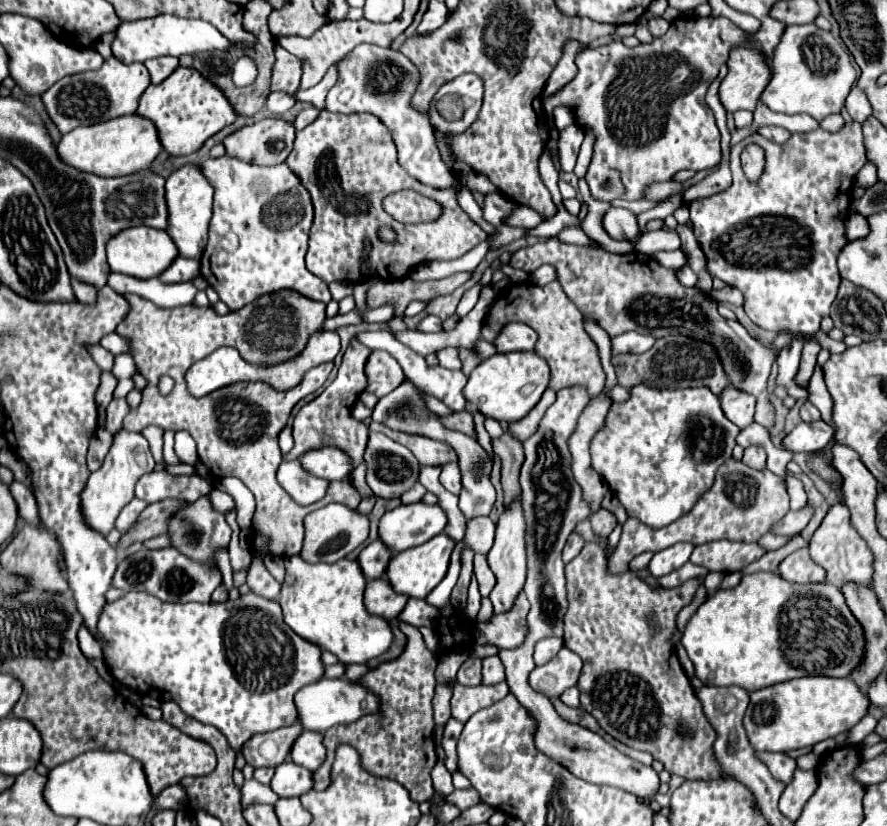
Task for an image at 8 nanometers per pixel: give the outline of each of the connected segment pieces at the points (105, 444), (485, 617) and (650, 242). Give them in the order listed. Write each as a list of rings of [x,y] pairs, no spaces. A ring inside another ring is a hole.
[[[97,430],[91,438],[89,454],[87,454],[87,466],[91,472],[101,468],[101,462],[105,460],[105,454],[109,452],[109,446],[113,444],[113,436],[107,430]]]
[[[488,597],[482,598],[481,607],[477,615],[477,622],[487,622],[493,615],[493,605],[490,599]]]
[[[663,228],[655,232],[645,232],[641,240],[637,240],[635,244],[635,250],[647,256],[659,250],[677,250],[677,248],[681,248],[679,234],[675,230],[663,230]]]

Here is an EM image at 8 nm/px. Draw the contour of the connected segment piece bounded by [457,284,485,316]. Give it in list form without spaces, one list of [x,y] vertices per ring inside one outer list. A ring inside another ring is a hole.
[[[475,284],[473,288],[469,288],[469,290],[463,294],[463,298],[461,298],[459,306],[457,306],[457,314],[459,314],[459,316],[465,316],[465,314],[467,314],[467,312],[477,304],[479,294],[481,294],[483,288],[485,288],[483,284]]]

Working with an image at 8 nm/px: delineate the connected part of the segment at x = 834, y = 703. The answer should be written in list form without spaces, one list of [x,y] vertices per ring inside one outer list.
[[[807,676],[807,678],[797,678],[783,684],[767,686],[751,692],[749,698],[751,702],[747,706],[743,726],[751,746],[757,752],[789,752],[805,746],[815,746],[821,740],[851,730],[867,714],[869,708],[867,696],[849,678],[829,678],[829,676]]]

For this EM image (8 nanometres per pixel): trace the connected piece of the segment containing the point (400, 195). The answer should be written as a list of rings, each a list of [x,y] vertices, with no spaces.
[[[401,190],[395,194],[389,194],[383,200],[383,208],[405,224],[417,224],[417,222],[431,222],[437,220],[443,214],[443,208],[439,202],[417,194],[415,190]]]

